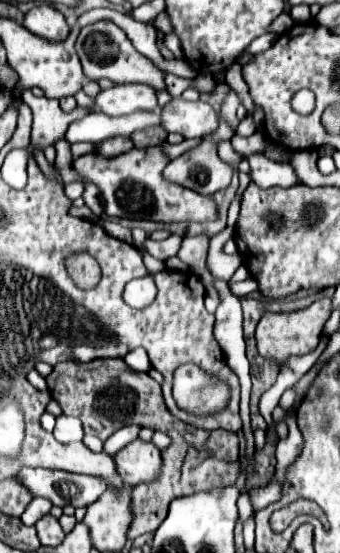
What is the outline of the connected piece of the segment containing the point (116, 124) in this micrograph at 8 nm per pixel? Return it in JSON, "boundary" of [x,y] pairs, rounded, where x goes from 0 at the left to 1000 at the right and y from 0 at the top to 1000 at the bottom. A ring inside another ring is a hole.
{"boundary":[[[400,199],[394,206],[324,213],[306,206],[265,206],[241,213],[241,221],[218,221],[218,228],[200,231],[194,253],[206,260],[218,257],[300,257],[312,250],[335,246],[382,246],[400,235],[424,235],[441,228],[471,228],[476,213],[453,199]]]}

